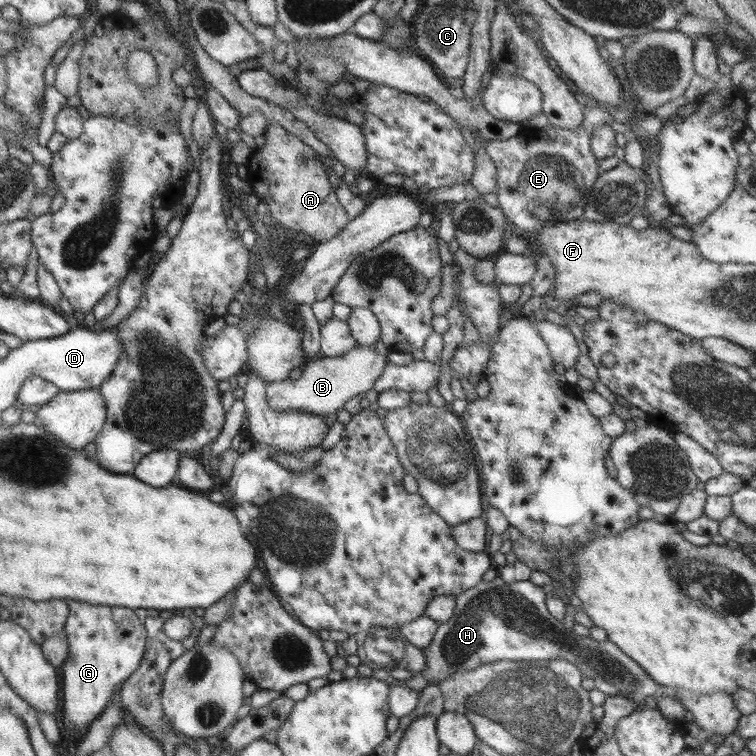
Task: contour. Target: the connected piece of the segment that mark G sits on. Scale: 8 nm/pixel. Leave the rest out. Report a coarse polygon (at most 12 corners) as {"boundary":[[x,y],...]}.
{"boundary":[[69,599],[60,719],[80,741],[139,668],[133,609]]}

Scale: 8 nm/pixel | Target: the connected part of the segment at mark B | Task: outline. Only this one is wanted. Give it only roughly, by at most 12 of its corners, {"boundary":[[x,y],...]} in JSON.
{"boundary":[[358,345],[264,384],[274,412],[327,418],[374,389],[386,355]]}

